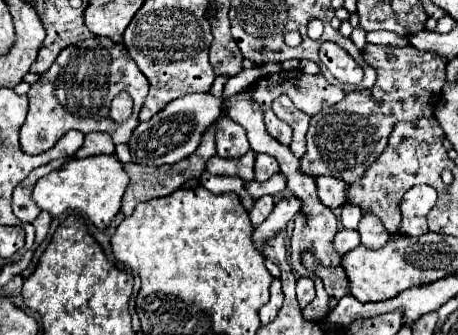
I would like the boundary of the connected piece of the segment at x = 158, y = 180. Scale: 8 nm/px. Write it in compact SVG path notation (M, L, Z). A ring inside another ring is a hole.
M212 123L212 125L204 131L198 149L196 149L190 157L186 157L186 159L182 159L182 161L178 161L178 163L174 163L174 165L162 165L162 167L152 169L152 167L146 167L146 165L126 163L126 165L124 165L124 171L128 173L130 183L128 183L128 189L126 189L124 199L122 199L122 213L128 217L128 215L134 211L134 207L136 207L138 203L150 201L150 199L154 199L154 197L170 195L172 191L180 189L180 185L184 185L184 181L188 181L188 177L200 177L200 175L204 173L204 169L206 169L208 159L214 157L214 155L216 155L216 123Z

